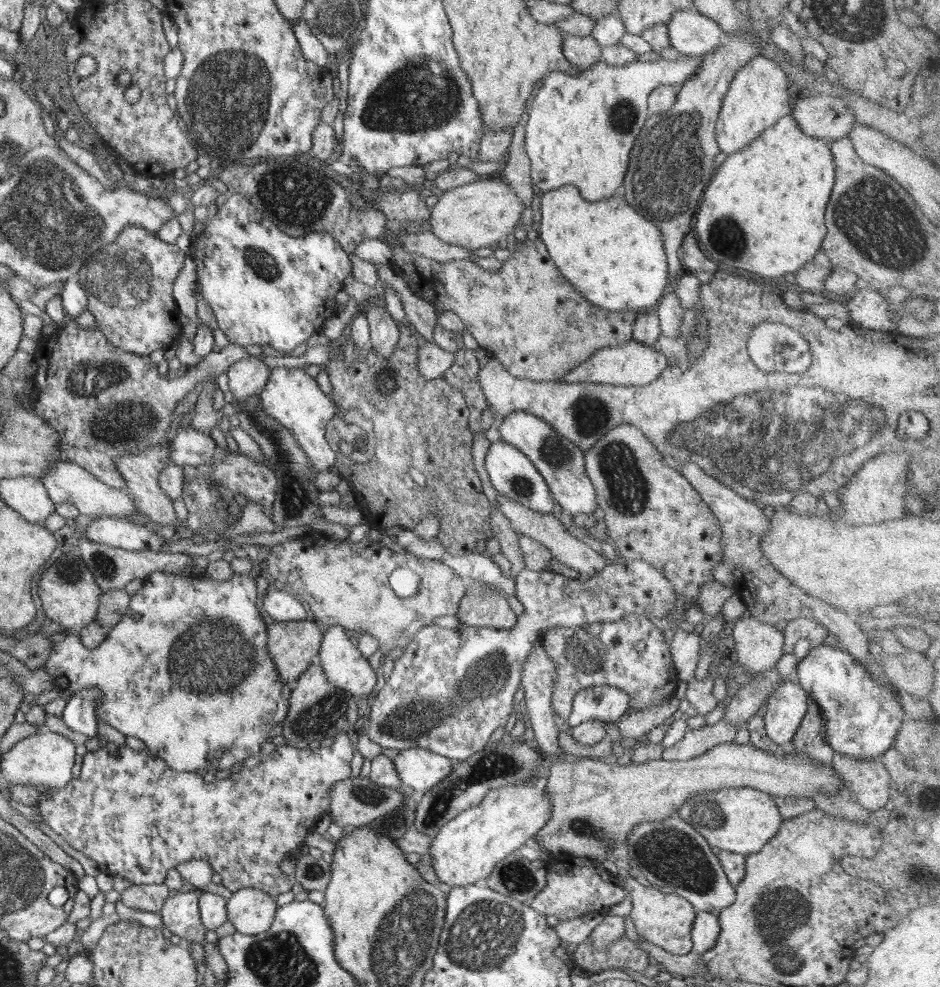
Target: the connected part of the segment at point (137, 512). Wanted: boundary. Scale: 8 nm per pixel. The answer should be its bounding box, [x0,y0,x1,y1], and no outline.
[42,459,153,527]

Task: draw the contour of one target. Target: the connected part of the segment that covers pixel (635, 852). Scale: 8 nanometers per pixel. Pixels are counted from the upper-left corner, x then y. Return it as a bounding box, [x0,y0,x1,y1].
[628,817,735,911]

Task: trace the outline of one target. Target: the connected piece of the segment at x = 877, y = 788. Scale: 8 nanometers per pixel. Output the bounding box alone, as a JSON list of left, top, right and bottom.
[832,753,891,810]

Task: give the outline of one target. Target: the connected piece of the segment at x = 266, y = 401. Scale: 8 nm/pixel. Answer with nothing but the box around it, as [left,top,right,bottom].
[259,365,341,473]

